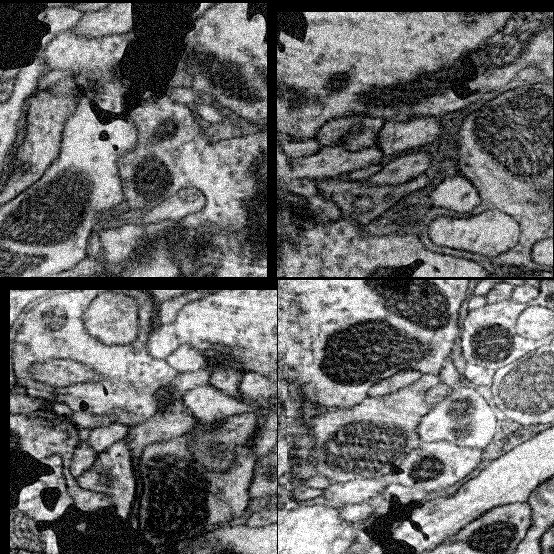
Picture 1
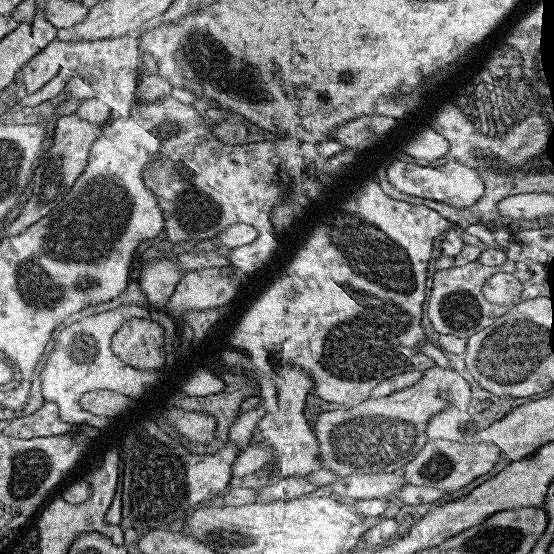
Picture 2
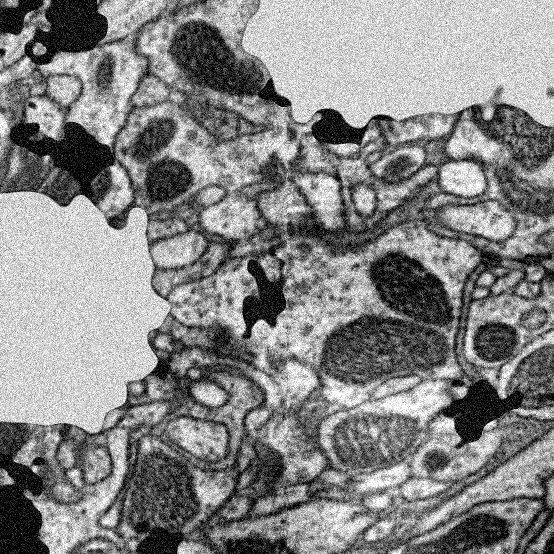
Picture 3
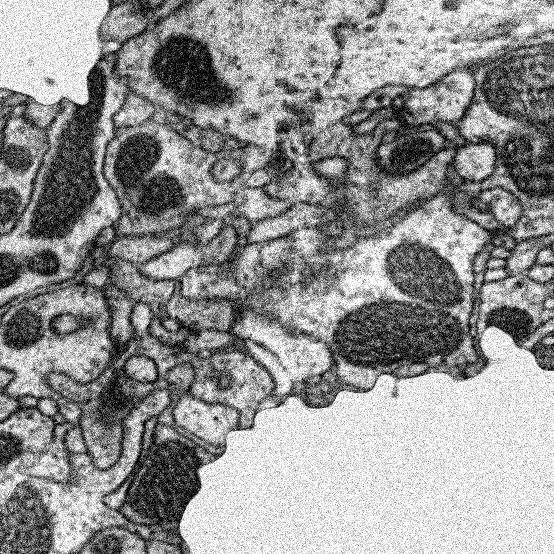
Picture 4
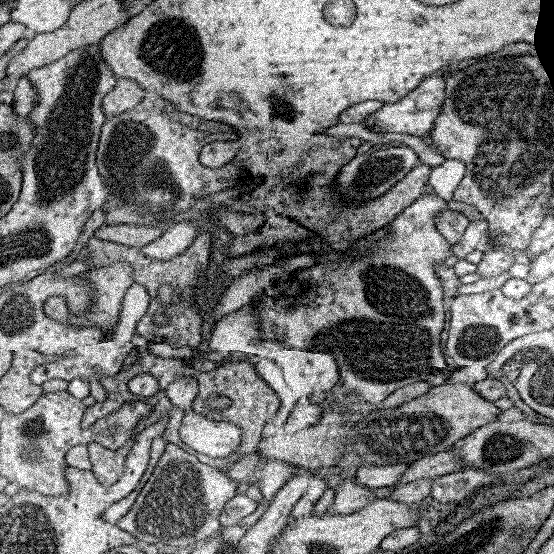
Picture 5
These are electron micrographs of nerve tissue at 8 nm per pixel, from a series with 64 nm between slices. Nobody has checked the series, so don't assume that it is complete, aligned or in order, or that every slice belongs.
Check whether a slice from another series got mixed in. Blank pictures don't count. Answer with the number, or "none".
none

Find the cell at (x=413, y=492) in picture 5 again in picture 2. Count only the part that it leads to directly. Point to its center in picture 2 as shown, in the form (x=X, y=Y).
(x=376, y=507)

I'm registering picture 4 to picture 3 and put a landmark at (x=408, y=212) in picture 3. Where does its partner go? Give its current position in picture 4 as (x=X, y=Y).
(x=420, y=196)

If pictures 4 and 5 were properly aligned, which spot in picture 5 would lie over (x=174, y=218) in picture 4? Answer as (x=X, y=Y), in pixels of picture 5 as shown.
(x=168, y=202)

